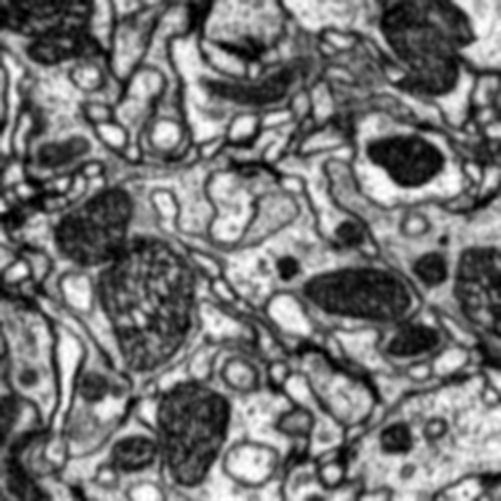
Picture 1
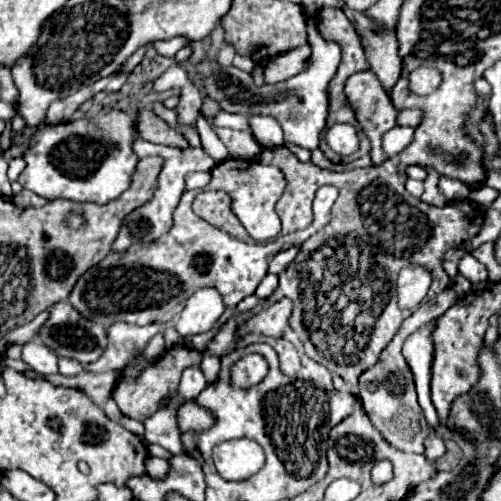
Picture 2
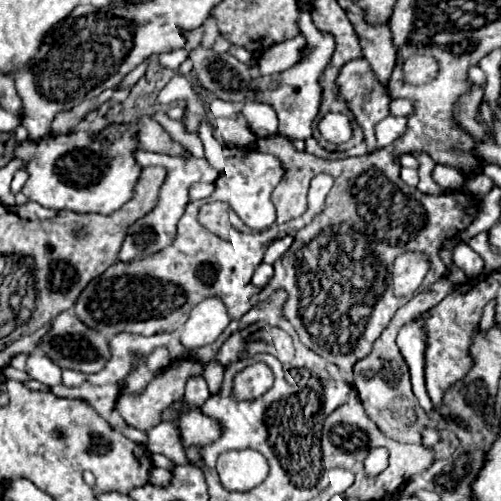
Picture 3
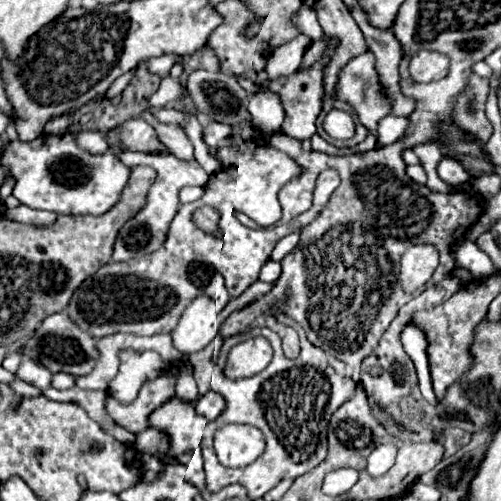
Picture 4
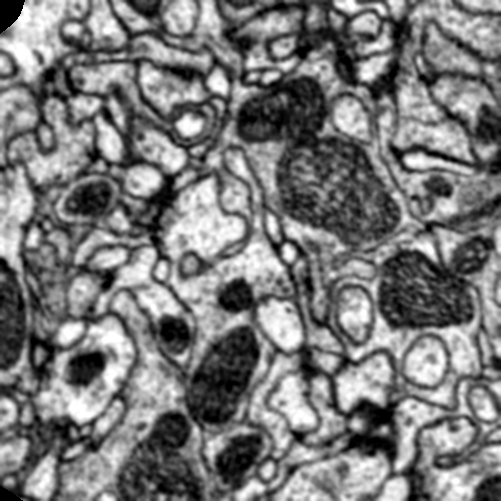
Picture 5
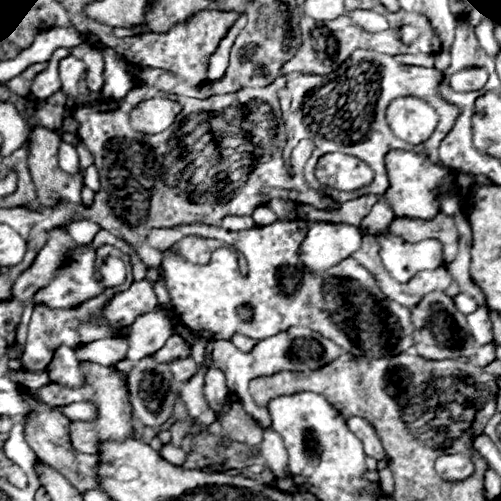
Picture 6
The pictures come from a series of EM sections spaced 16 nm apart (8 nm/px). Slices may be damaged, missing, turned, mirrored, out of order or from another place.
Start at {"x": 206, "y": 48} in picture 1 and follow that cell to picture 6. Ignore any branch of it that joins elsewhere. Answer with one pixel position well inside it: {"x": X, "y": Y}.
{"x": 110, "y": 351}

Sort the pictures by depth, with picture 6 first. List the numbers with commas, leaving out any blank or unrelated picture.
6, 5, 4, 3, 2, 1

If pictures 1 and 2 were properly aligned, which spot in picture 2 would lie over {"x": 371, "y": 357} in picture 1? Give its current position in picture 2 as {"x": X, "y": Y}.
{"x": 118, "y": 353}

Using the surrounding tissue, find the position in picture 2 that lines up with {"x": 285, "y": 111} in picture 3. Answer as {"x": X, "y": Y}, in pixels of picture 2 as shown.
{"x": 290, "y": 122}

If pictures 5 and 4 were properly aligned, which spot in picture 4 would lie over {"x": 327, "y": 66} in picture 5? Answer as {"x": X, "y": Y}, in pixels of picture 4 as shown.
{"x": 452, "y": 219}

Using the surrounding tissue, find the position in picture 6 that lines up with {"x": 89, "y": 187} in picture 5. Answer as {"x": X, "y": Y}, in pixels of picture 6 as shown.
{"x": 140, "y": 385}

